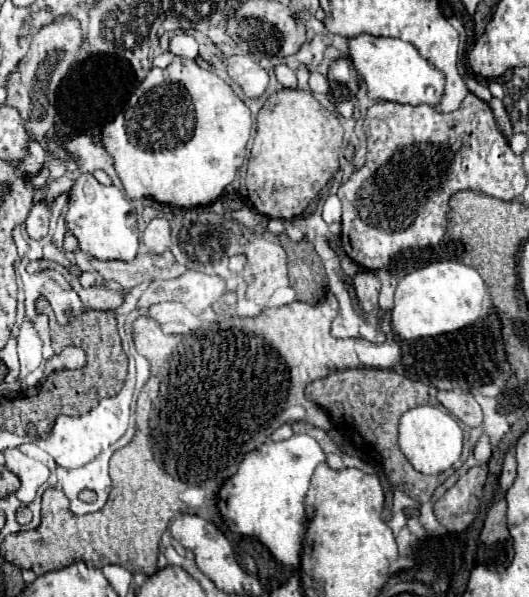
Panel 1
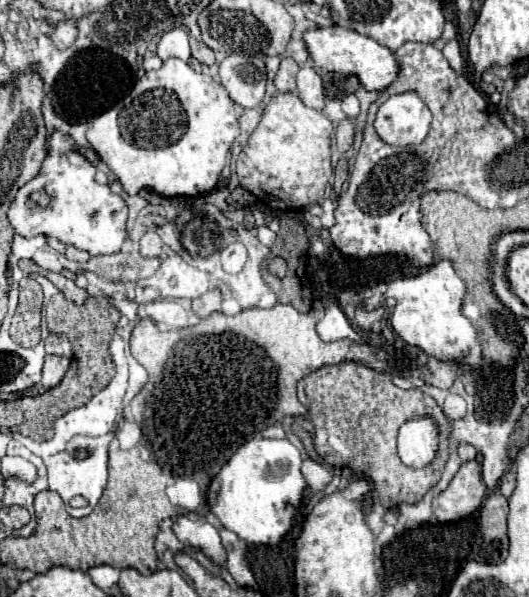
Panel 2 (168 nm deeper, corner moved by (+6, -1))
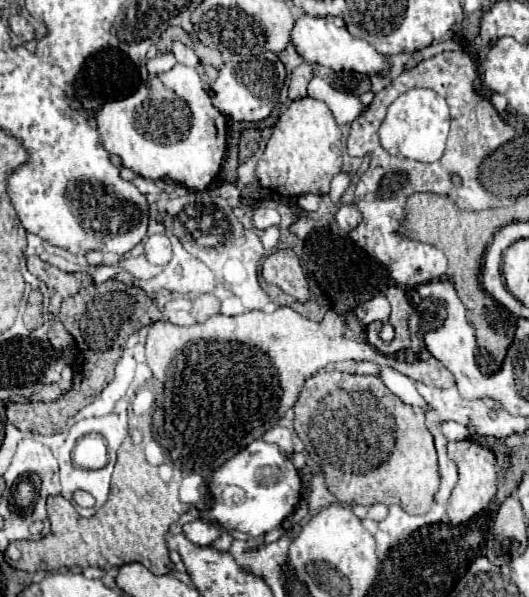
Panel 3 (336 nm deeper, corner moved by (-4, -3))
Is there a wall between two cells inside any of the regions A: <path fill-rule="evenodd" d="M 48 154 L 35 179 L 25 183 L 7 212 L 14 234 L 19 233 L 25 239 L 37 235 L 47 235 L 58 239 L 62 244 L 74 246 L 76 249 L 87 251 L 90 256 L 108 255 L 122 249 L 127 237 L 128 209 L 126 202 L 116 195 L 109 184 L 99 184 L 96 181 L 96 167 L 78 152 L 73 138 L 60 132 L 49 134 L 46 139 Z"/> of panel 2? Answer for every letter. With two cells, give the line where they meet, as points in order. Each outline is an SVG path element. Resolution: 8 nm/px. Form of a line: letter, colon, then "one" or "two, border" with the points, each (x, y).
A: one

